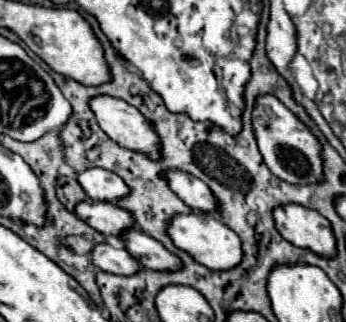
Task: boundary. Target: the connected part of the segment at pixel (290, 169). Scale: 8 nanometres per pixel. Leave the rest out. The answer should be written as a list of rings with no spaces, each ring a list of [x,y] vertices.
[[[257,95],[251,121],[253,121],[253,131],[255,131],[255,139],[263,155],[263,161],[273,175],[277,175],[287,183],[299,183],[299,185],[317,183],[323,177],[319,141],[277,97]]]

